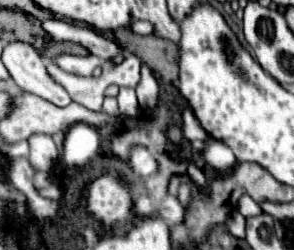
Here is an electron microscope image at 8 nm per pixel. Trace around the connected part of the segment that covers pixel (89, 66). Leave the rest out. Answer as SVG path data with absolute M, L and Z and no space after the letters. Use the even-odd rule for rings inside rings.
M62 54L58 58L54 58L54 62L70 72L70 74L78 74L78 76L92 76L96 66L102 66L102 60L98 56L72 56L72 54Z

